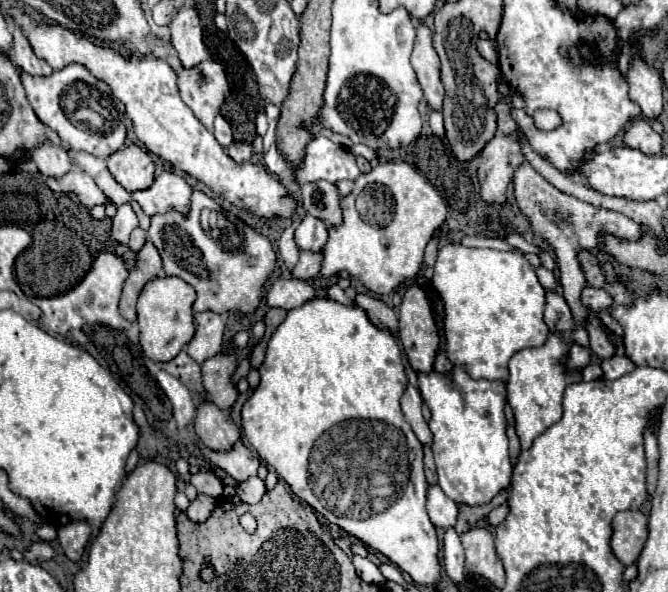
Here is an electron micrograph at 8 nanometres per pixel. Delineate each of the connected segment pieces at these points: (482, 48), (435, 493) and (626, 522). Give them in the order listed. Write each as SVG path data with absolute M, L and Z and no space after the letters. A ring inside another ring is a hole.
M486 39L484 45L478 45L478 51L490 63L498 63L498 51L496 51L496 43L492 39Z
M434 485L434 487L428 487L428 517L432 521L434 527L446 531L450 527L456 527L456 521L458 521L458 505L452 501L452 499L446 499L444 491Z
M622 511L612 521L612 539L610 549L618 561L628 567L638 559L646 537L648 537L648 519L640 511Z

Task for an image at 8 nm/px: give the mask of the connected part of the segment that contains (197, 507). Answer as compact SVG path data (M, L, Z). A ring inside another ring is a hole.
M198 495L198 499L194 499L188 509L184 511L186 517L194 523L204 523L210 517L210 511L214 511L216 507L216 499L210 495Z

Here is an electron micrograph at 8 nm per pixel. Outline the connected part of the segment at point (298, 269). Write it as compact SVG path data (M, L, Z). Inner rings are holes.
M300 251L300 259L298 259L296 267L292 269L292 277L304 279L304 281L312 279L320 271L320 261L322 261L322 253Z

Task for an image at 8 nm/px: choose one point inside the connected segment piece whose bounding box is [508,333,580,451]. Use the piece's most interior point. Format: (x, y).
(537, 379)

